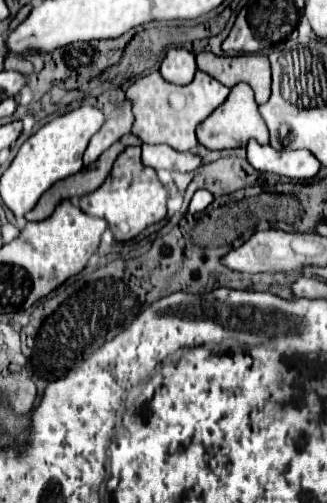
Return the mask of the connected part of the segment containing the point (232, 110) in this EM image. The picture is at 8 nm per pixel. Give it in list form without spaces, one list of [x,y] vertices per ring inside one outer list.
[[[238,83],[230,89],[228,99],[216,109],[212,111],[212,115],[208,115],[208,119],[204,119],[204,123],[200,123],[200,127],[196,129],[196,137],[198,141],[206,147],[206,149],[236,149],[236,147],[246,147],[248,139],[256,139],[258,143],[268,145],[268,129],[264,119],[258,113],[258,105],[254,101],[254,91],[250,89],[250,85],[246,83]]]

